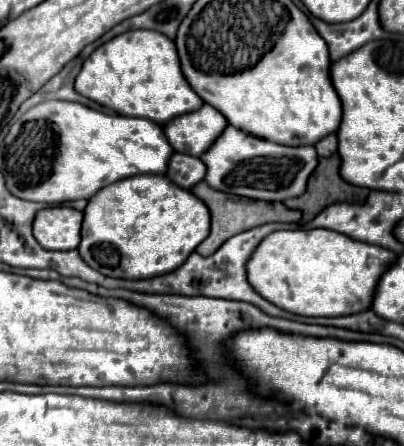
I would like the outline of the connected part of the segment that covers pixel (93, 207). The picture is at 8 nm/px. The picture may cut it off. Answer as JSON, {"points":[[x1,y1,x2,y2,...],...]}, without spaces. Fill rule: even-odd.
{"points":[[144,174,104,186,98,190,98,194,94,194,94,198,88,200,88,206,84,208,82,242,78,246,78,252,82,254,82,260,100,274,112,278,154,278,156,274,172,272,184,264,208,234,210,212,198,196,194,196,190,190,174,186,174,182,170,182,170,178,164,174]]}

